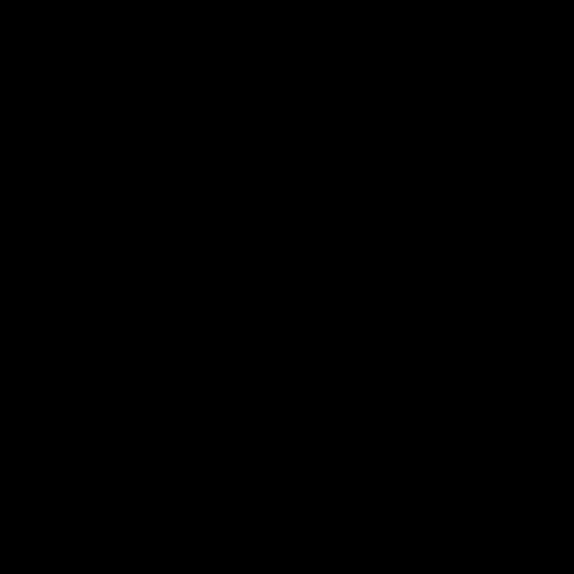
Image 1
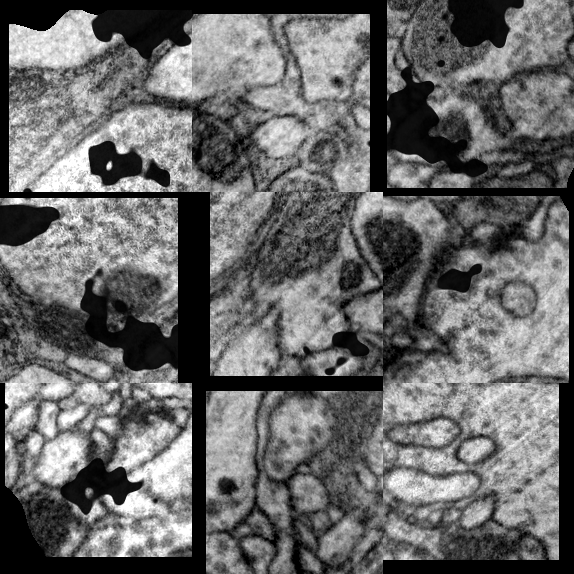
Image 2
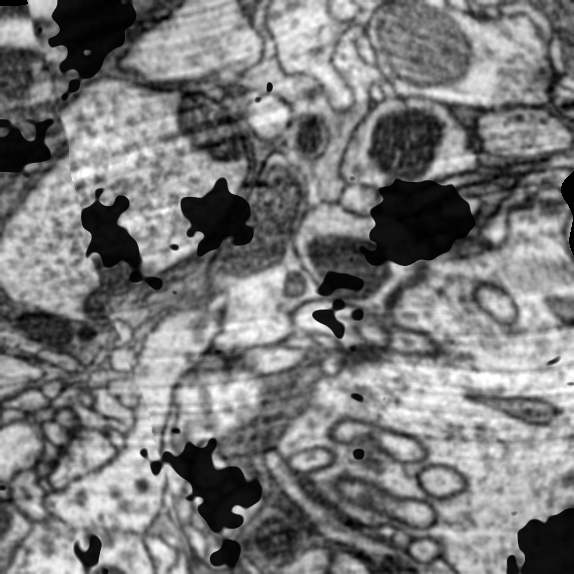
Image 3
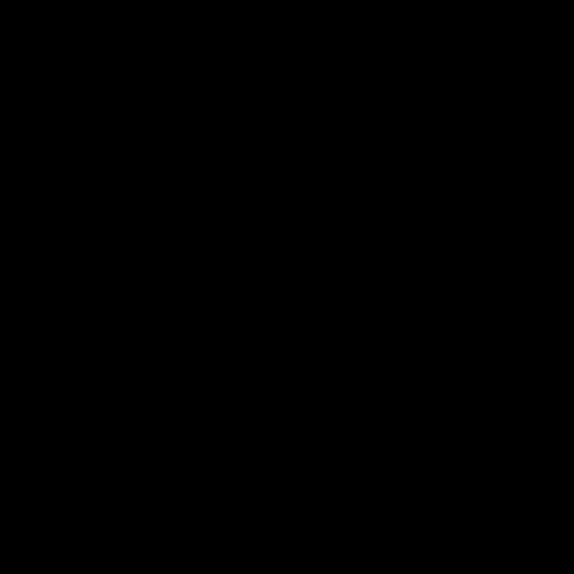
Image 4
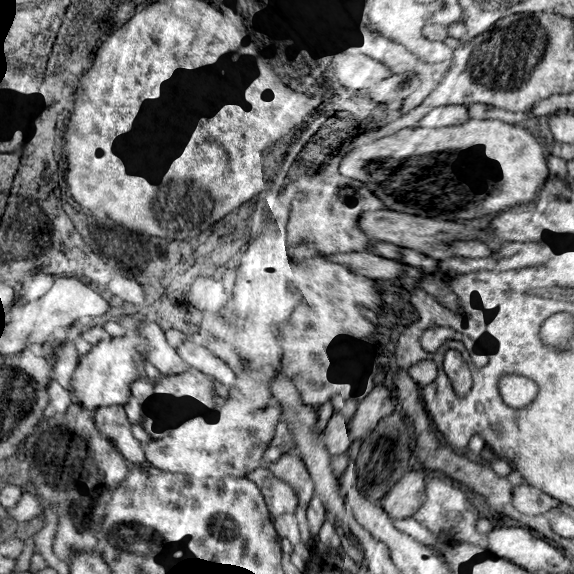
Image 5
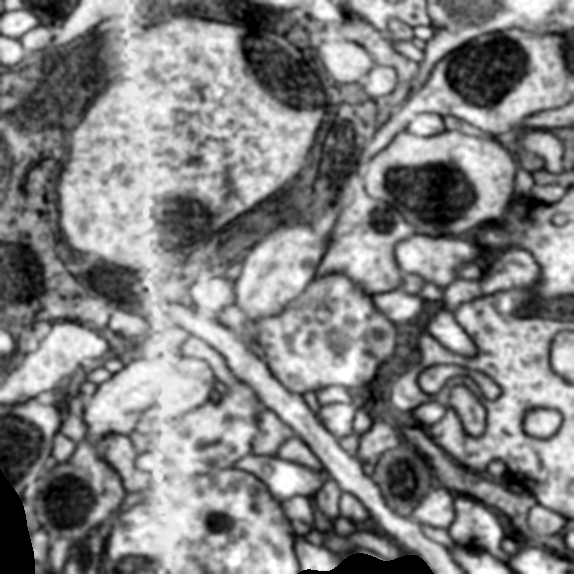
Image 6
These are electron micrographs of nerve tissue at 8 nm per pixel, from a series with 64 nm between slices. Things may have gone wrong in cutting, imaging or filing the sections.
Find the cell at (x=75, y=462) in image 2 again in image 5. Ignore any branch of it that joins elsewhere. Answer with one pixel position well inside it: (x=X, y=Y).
(x=105, y=378)

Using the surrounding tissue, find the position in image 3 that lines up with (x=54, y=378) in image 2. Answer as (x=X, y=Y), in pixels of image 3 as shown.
(x=21, y=364)

